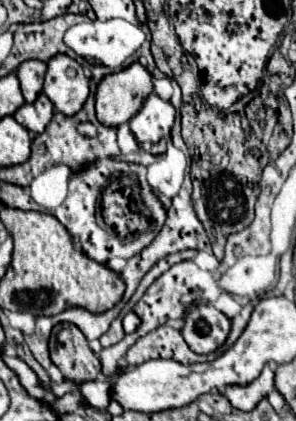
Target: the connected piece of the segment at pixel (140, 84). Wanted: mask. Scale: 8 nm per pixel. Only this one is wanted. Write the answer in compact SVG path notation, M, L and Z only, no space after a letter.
M134 62L102 78L96 88L96 116L104 126L120 126L140 110L150 92L150 72L140 62Z

